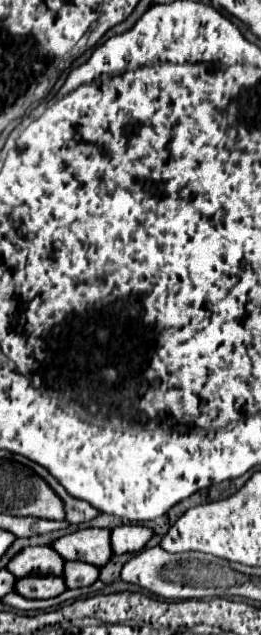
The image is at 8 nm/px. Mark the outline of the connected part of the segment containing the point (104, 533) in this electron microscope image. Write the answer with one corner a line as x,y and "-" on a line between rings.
81,529
57,539
51,547
67,561
85,561
95,567
103,567
113,557
109,529

